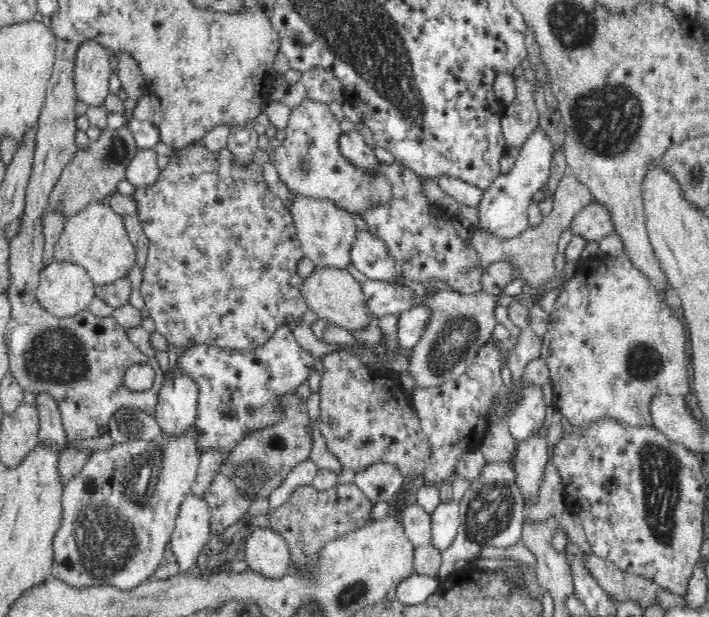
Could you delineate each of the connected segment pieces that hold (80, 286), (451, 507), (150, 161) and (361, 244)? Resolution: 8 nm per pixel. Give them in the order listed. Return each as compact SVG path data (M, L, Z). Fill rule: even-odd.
M49 262L41 270L36 296L42 307L60 318L73 317L96 299L95 285L81 265L60 268L58 262Z
M455 501L439 502L439 505L432 511L432 532L431 542L438 552L449 547L454 540L459 527L459 503Z
M138 149L137 155L127 164L125 179L136 188L154 184L160 170L156 156L155 149Z
M359 232L350 258L356 269L370 280L395 281L403 277L387 245L369 232Z

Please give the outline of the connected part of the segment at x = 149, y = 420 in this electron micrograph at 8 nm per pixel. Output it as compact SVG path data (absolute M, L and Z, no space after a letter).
M128 406L118 409L111 416L108 433L115 442L134 443L136 440L152 440L160 432L155 415Z

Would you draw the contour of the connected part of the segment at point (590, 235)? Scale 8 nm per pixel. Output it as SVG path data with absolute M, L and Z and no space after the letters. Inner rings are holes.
M594 202L582 208L571 220L569 226L574 236L580 236L586 241L600 241L615 232L614 223L608 209Z

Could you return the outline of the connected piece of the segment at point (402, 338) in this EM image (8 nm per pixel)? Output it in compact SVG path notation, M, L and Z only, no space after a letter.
M414 305L400 313L398 318L398 349L409 353L421 340L426 324L430 322L430 309L426 305Z

